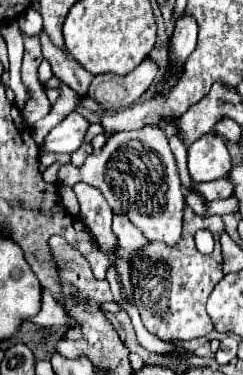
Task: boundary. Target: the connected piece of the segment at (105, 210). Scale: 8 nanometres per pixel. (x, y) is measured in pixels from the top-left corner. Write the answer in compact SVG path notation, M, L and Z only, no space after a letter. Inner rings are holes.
M76 183L74 193L80 201L84 225L96 235L100 247L110 257L112 253L118 251L118 241L112 233L112 211L110 211L106 199L102 197L102 193L96 187L84 185L84 183Z

